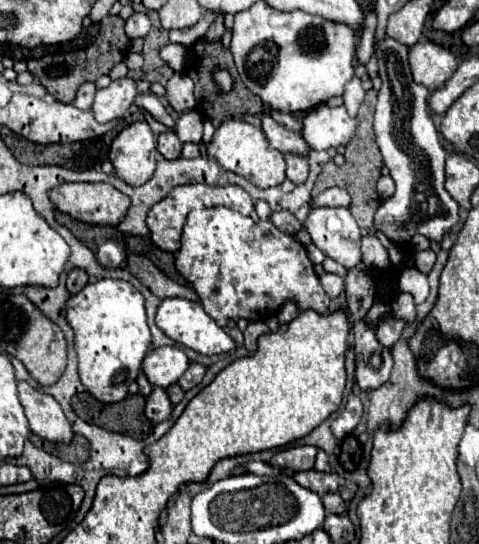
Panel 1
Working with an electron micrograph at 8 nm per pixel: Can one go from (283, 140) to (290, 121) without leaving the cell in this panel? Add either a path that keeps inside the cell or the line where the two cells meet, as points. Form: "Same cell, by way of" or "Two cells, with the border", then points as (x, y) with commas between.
Two cells, with the border (262, 114), (269, 114), (279, 125), (300, 133)

